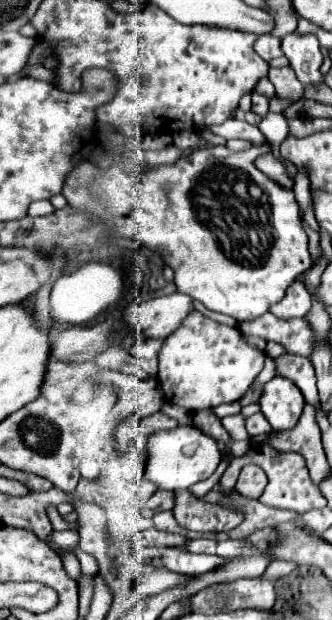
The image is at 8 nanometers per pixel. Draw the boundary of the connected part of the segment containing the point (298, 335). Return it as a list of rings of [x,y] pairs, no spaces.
[[[267,313],[253,321],[237,323],[237,327],[241,327],[243,335],[261,337],[265,341],[279,343],[287,353],[310,357],[313,351],[315,337],[304,318],[283,321],[283,319],[277,319],[275,315]]]

